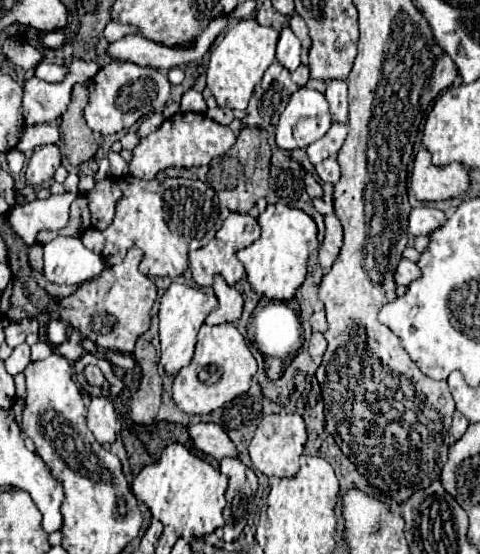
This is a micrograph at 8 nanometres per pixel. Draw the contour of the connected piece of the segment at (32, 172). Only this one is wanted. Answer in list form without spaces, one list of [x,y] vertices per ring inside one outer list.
[[[43,145],[33,151],[33,157],[29,159],[25,179],[31,185],[43,185],[53,179],[57,167],[61,165],[61,155],[57,145]]]

